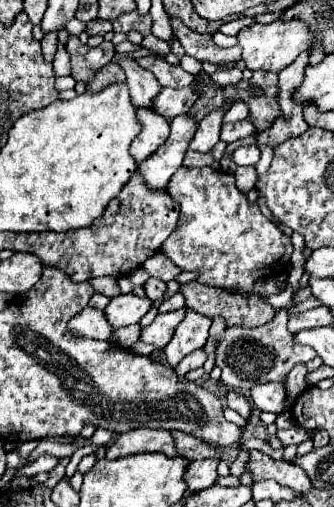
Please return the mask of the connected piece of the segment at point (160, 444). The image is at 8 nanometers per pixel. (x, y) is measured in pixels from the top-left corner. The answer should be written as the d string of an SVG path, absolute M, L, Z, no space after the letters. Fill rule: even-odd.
M134 429L120 433L114 445L106 451L106 459L128 457L134 453L164 453L166 457L178 457L174 437L166 429Z

